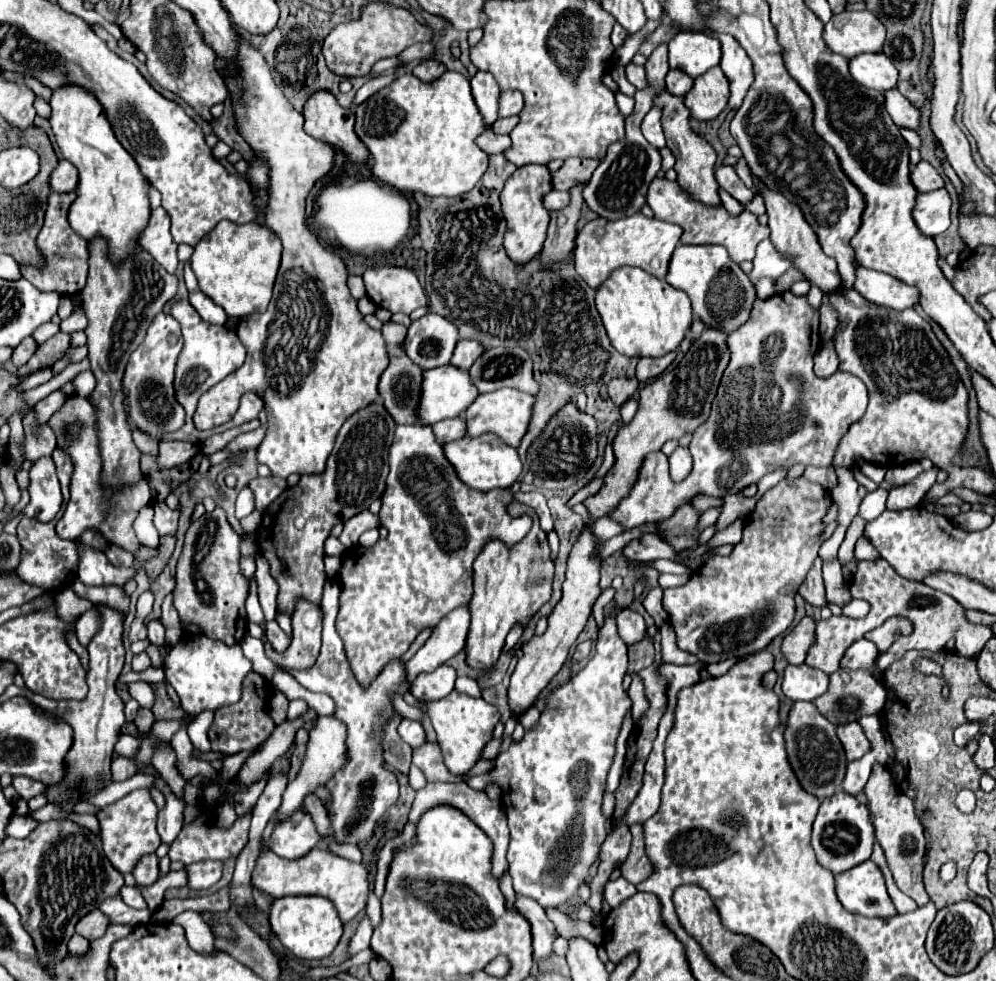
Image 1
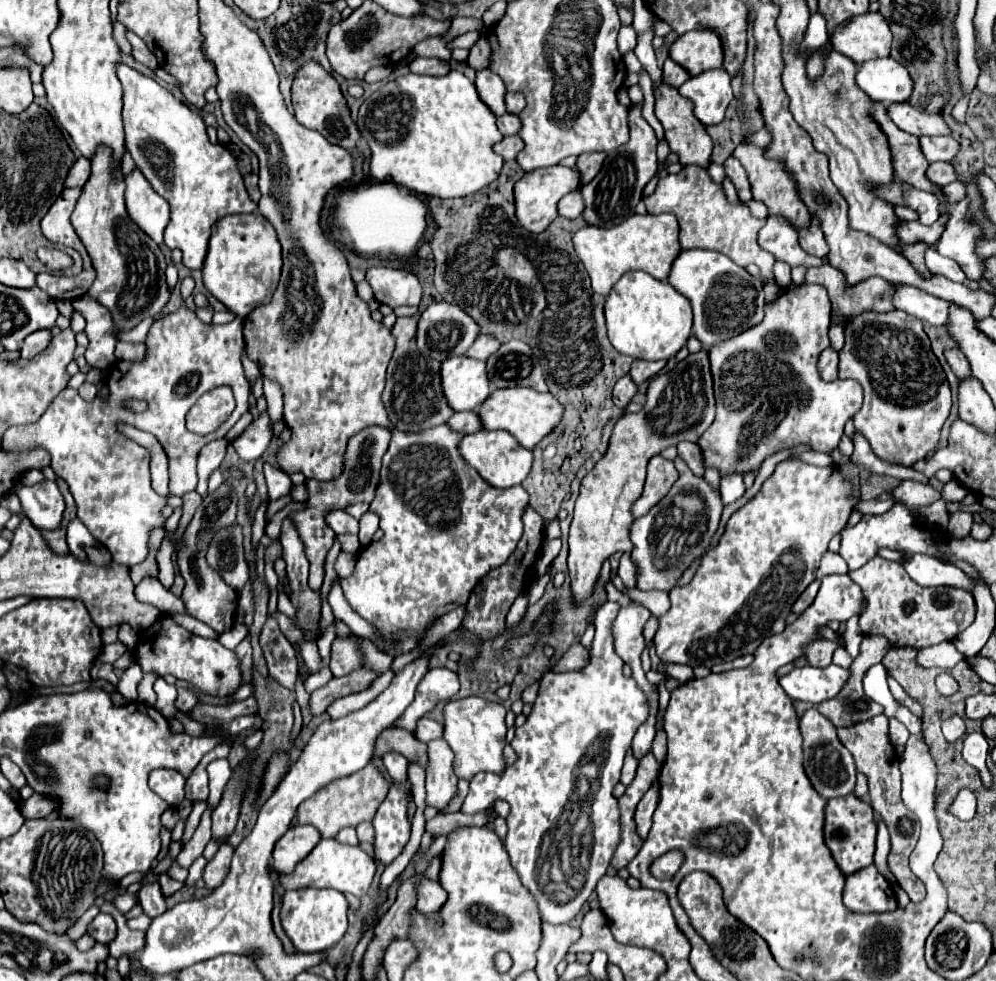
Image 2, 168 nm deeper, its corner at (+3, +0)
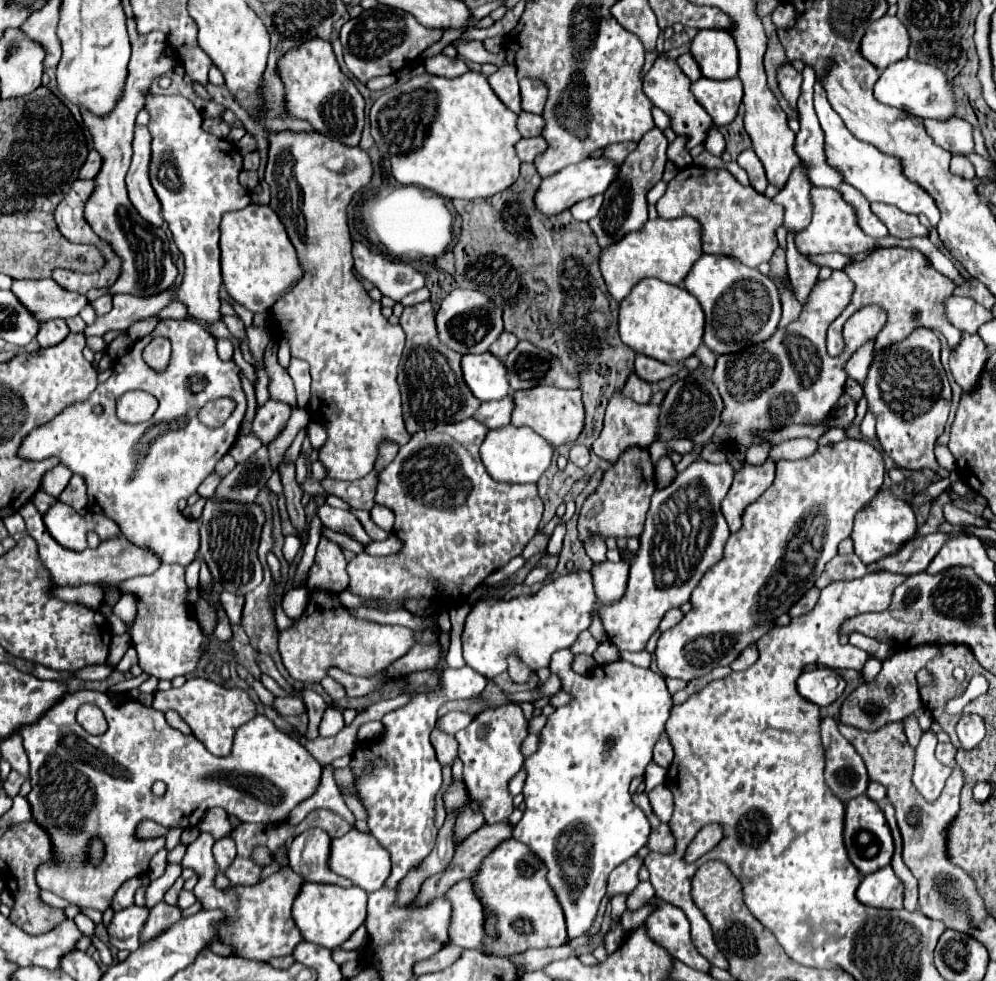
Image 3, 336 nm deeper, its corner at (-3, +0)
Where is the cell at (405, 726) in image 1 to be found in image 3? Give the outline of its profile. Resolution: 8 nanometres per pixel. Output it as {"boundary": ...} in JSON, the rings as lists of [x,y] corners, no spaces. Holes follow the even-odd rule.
{"boundary":[[[451,711],[443,717],[439,717],[437,729],[445,731],[447,735],[455,735],[457,731],[465,729],[471,723],[471,719],[473,719],[473,715],[467,715],[467,713],[461,713],[461,711]]]}

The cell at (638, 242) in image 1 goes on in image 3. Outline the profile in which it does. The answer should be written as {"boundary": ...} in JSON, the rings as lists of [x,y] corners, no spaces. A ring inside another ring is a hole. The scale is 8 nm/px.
{"boundary":[[[693,217],[677,219],[649,219],[641,231],[631,231],[613,247],[603,247],[599,253],[599,267],[607,283],[607,291],[615,301],[623,301],[631,287],[645,279],[655,277],[671,285],[681,285],[691,265],[703,255],[701,251],[701,227]]]}

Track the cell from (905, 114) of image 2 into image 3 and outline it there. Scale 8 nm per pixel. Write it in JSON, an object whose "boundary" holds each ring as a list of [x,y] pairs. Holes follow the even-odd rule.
{"boundary":[[[959,117],[953,119],[923,119],[927,135],[953,155],[973,153],[971,125]]]}

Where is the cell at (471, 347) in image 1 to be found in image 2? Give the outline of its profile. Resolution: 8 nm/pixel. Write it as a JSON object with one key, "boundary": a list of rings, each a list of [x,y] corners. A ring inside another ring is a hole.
{"boundary":[[[481,335],[481,337],[471,345],[471,349],[467,351],[467,357],[479,359],[479,361],[487,361],[499,347],[501,347],[501,343],[499,343],[493,335]]]}

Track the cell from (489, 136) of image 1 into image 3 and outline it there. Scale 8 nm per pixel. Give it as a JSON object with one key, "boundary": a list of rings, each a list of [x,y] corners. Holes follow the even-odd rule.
{"boundary":[[[543,137],[521,139],[521,141],[515,145],[517,157],[519,157],[521,161],[527,161],[527,163],[533,163],[533,159],[535,159],[539,153],[543,153],[545,147],[547,147],[547,145],[545,145],[545,139],[543,139]]]}

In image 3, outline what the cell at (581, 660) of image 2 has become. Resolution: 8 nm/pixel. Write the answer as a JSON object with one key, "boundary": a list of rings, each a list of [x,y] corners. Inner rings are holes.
{"boundary":[[[575,655],[571,667],[573,667],[575,673],[579,673],[579,675],[587,675],[587,673],[593,671],[595,665],[597,665],[597,663],[595,663],[595,659],[593,659],[591,655]]]}

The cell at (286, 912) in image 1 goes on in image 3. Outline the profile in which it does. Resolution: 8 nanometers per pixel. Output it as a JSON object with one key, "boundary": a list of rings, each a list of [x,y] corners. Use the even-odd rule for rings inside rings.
{"boundary":[[[303,883],[293,901],[293,919],[305,941],[335,949],[351,937],[351,933],[365,921],[367,893],[359,887],[337,887],[327,883]]]}

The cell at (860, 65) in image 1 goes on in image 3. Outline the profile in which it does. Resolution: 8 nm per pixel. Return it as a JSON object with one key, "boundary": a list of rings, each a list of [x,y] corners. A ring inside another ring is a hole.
{"boundary":[[[913,59],[897,61],[889,67],[885,67],[873,85],[873,95],[879,103],[909,111],[917,117],[929,117],[929,119],[949,119],[955,115],[955,99],[951,93],[951,83],[945,79],[943,71],[929,63],[919,63]]]}

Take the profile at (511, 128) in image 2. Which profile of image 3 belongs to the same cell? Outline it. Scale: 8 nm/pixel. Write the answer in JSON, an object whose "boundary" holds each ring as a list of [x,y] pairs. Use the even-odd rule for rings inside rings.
{"boundary":[[[519,113],[517,115],[517,129],[523,137],[535,137],[541,133],[545,121],[541,115],[533,115],[533,113]]]}

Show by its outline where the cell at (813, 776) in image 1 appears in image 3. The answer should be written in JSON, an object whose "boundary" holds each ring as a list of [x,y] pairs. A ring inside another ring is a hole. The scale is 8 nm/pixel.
{"boundary":[[[833,717],[821,721],[821,743],[825,749],[825,785],[833,795],[843,803],[863,795],[869,785],[865,763],[855,747],[839,733]]]}

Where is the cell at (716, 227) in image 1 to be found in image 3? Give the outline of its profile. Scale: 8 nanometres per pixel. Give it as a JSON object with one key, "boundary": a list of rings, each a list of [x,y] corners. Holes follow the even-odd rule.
{"boundary":[[[685,167],[667,183],[665,195],[657,201],[657,213],[663,219],[689,215],[701,223],[701,249],[713,255],[737,257],[747,267],[759,267],[769,261],[779,247],[775,231],[783,223],[783,209],[753,187],[741,185],[727,169]]]}

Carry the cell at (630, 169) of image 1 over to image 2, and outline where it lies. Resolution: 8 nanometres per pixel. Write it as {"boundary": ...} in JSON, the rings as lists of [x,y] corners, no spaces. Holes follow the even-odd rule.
{"boundary":[[[635,105],[629,111],[629,127],[631,127],[629,143],[619,147],[619,151],[609,153],[607,163],[603,163],[603,169],[599,171],[599,175],[581,187],[581,195],[587,201],[587,209],[583,213],[583,219],[587,221],[587,225],[609,229],[609,227],[623,223],[631,215],[635,215],[635,207],[641,201],[643,187],[657,173],[657,167],[659,167],[657,155],[655,155],[657,137],[651,125],[641,117],[639,105]]]}

